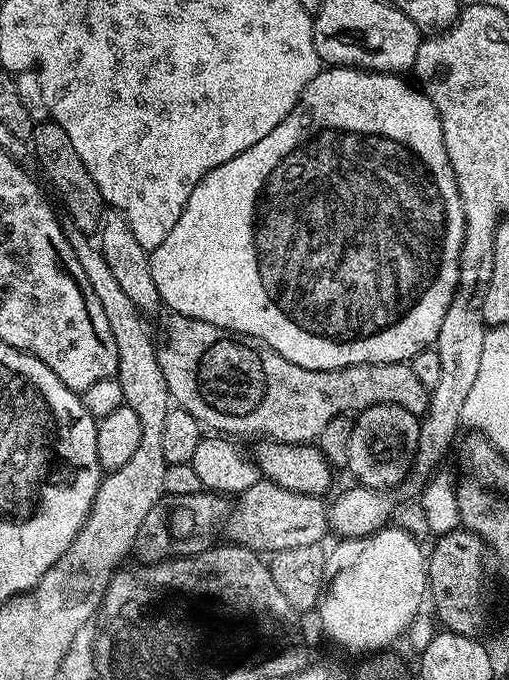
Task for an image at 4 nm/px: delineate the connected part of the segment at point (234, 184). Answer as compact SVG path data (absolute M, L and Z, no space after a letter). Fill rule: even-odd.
M325 67L304 87L304 93L300 95L300 101L294 106L294 110L290 110L290 114L286 114L286 118L278 122L278 126L274 126L274 130L270 130L270 134L262 138L262 142L254 142L250 150L242 150L242 154L230 158L230 162L222 162L222 166L214 166L214 170L210 170L210 174L206 174L206 178L202 178L202 182L194 186L194 194L190 194L178 222L174 222L174 230L166 234L166 242L162 242L162 246L154 249L148 257L150 274L154 274L154 286L158 286L161 305L175 315L189 316L195 320L210 322L214 326L222 326L231 332L241 332L258 338L266 342L266 346L282 354L282 358L310 370L334 370L355 364L377 364L378 362L402 364L411 361L412 356L424 348L433 347L438 338L438 330L442 330L442 318L446 318L446 310L460 284L460 251L464 241L464 215L462 214L462 198L458 194L458 182L454 178L454 170L446 154L446 142L442 138L442 122L438 118L438 110L434 110L430 98L426 98L419 87L411 83L408 85L404 80L407 79L403 75L391 72L365 72L362 68Z

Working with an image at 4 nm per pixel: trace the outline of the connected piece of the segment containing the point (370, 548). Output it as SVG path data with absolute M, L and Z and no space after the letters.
M385 526L379 528L377 532L371 536L359 536L353 540L341 539L340 545L333 552L327 553L328 567L326 569L326 583L324 591L321 595L318 605L318 613L320 612L320 628L341 648L344 652L360 652L359 654L379 654L393 647L392 643L407 630L412 624L412 619L420 612L420 603L425 603L426 597L429 595L428 590L428 558L425 549L420 549L420 544L407 532L404 528L392 528L393 526Z

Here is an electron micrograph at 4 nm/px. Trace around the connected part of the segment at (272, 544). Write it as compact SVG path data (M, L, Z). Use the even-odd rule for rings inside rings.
M261 478L257 484L250 486L250 490L239 493L235 500L223 521L224 532L228 535L225 537L231 543L240 544L257 554L290 550L290 546L320 544L324 532L329 531L329 505L323 504L325 501L321 497L286 490L272 480Z

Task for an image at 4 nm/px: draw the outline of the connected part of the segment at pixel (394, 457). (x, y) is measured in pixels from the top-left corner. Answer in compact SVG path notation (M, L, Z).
M383 404L367 408L355 417L355 421L354 434L350 434L347 471L353 472L363 487L392 490L388 488L402 483L404 475L413 471L420 441L420 420L398 406Z

